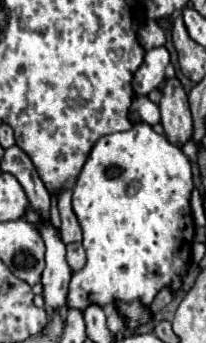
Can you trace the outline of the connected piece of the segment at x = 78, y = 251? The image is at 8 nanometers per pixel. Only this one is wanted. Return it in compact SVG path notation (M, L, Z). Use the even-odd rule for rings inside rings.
M72 243L66 247L66 261L72 271L80 271L86 265L86 253L82 243Z

